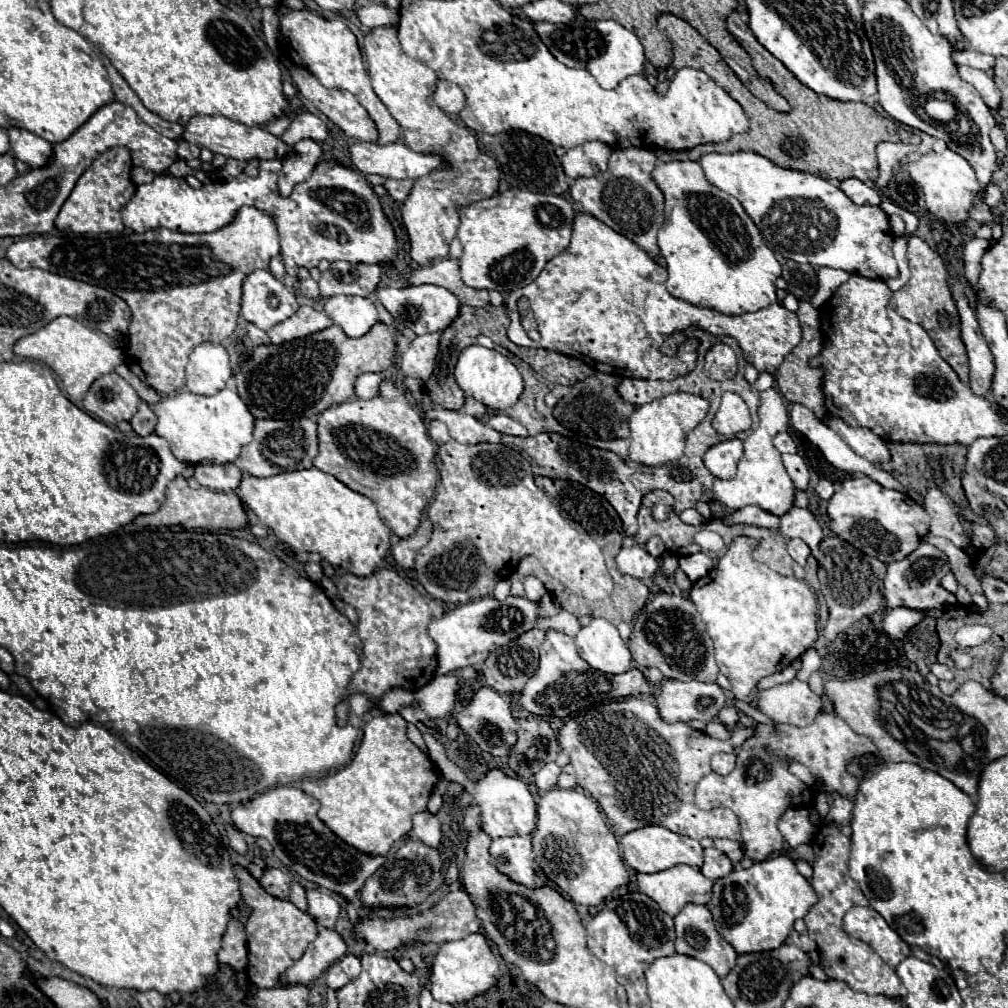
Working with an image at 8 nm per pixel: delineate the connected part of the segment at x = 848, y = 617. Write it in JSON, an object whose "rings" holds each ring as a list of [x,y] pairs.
{"rings":[[[834,534],[826,536],[820,542],[816,560],[826,570],[826,578],[822,586],[822,593],[828,606],[828,622],[826,628],[822,630],[822,636],[826,640],[834,640],[836,634],[844,632],[856,620],[860,620],[862,616],[870,616],[884,606],[884,594],[882,594],[882,580],[886,576],[884,562],[862,554],[860,550],[856,550],[854,546],[850,546],[848,542],[840,540]]]}

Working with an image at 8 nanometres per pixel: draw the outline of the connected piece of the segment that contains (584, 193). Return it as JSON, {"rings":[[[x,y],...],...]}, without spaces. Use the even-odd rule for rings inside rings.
{"rings":[[[624,148],[614,150],[606,172],[600,172],[592,178],[576,178],[570,186],[570,194],[584,212],[592,214],[618,234],[636,242],[648,254],[658,254],[656,234],[664,222],[664,196],[654,184],[650,172],[654,170],[656,154],[648,148]]]}

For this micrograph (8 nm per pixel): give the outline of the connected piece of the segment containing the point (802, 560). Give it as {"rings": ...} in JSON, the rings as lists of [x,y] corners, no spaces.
{"rings":[[[792,538],[792,540],[788,540],[788,554],[790,554],[800,566],[804,566],[804,564],[806,564],[806,558],[810,556],[810,548],[808,548],[800,538]]]}

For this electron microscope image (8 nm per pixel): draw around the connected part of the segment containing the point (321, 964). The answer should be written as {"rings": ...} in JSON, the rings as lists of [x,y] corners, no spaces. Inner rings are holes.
{"rings":[[[320,930],[316,940],[310,942],[306,952],[302,954],[302,958],[294,962],[294,966],[290,966],[280,976],[280,986],[286,984],[310,986],[314,980],[318,980],[324,974],[324,970],[332,962],[336,962],[344,954],[346,954],[346,942],[342,940],[342,936],[336,934],[334,930]]]}

